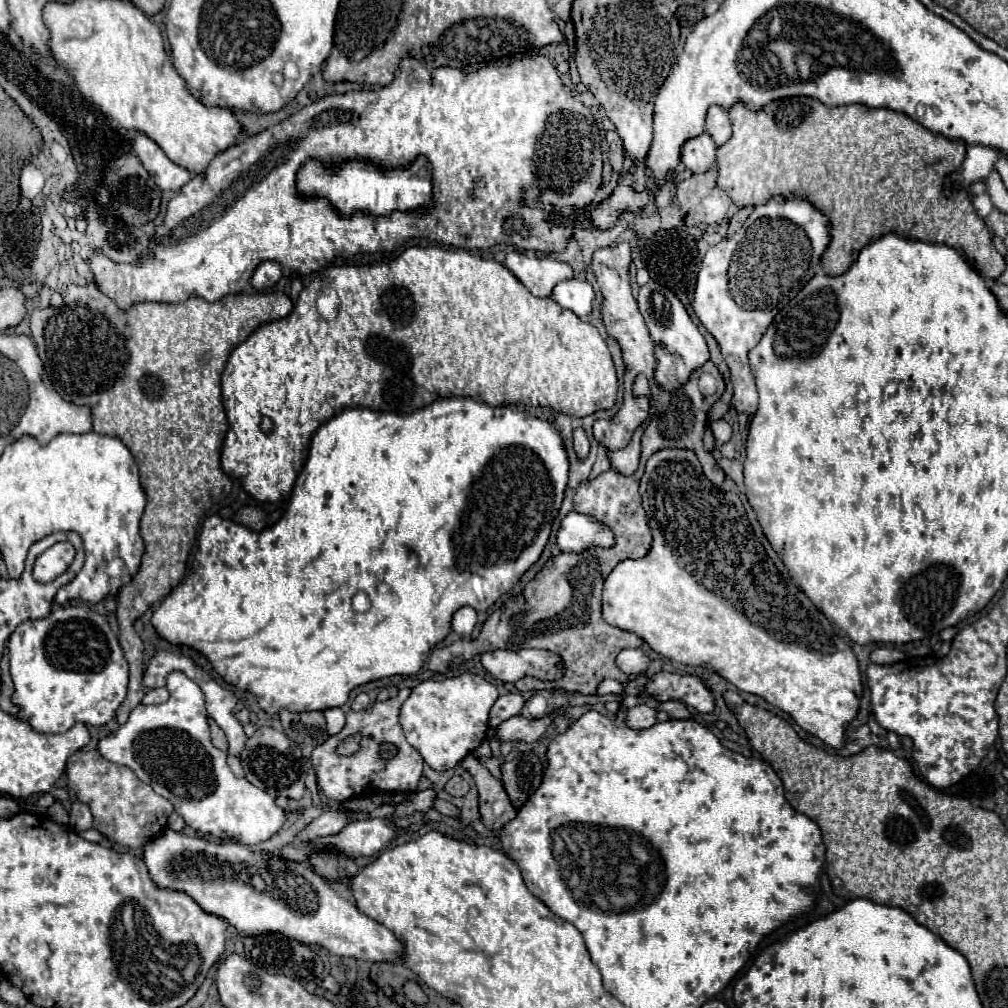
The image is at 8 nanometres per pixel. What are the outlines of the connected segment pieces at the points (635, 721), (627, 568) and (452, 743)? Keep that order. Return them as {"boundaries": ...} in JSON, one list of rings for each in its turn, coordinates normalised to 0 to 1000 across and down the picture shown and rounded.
{"boundaries":[[[[633,699],[623,703],[623,719],[627,723],[643,723],[653,717],[653,705],[645,699]]],[[[655,445],[655,447],[651,447],[641,459],[641,469],[635,477],[635,491],[637,491],[639,507],[641,507],[643,517],[645,517],[649,539],[647,539],[647,545],[643,547],[643,551],[639,555],[633,555],[633,557],[621,555],[621,557],[613,559],[613,563],[601,574],[599,588],[597,588],[597,610],[599,610],[599,614],[609,622],[631,628],[633,632],[637,632],[647,642],[647,646],[651,646],[651,648],[655,648],[663,654],[675,656],[675,658],[685,660],[685,662],[698,662],[702,666],[708,666],[714,672],[718,672],[722,678],[730,680],[734,686],[740,686],[740,688],[746,688],[746,689],[760,693],[764,699],[782,707],[798,725],[813,731],[821,741],[835,743],[839,739],[839,721],[849,713],[849,709],[853,705],[851,689],[855,689],[855,674],[853,674],[851,654],[849,654],[847,646],[843,644],[843,640],[825,624],[825,618],[804,598],[804,594],[784,574],[782,566],[774,559],[774,553],[768,555],[766,549],[762,547],[762,543],[748,531],[748,525],[746,525],[746,521],[740,513],[740,507],[738,507],[734,493],[728,491],[728,489],[720,489],[716,485],[710,485],[698,473],[694,457],[692,457],[690,449],[685,447],[685,445]]],[[[458,668],[450,674],[419,676],[409,684],[407,691],[397,703],[397,717],[401,721],[403,735],[431,765],[444,765],[462,749],[472,745],[474,739],[482,733],[484,705],[492,693],[492,682],[466,668]]]]}

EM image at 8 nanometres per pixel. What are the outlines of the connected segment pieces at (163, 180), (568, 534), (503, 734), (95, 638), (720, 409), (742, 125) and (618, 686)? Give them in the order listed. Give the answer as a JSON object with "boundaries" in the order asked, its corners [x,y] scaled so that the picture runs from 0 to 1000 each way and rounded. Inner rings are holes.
{"boundaries":[[[[131,132],[131,150],[135,152],[135,156],[141,160],[141,164],[145,166],[145,170],[149,170],[151,178],[155,180],[155,184],[161,189],[173,189],[177,191],[190,176],[185,168],[177,166],[175,162],[171,162],[165,152],[145,134],[141,132]]],[[[567,507],[558,515],[554,543],[560,549],[579,549],[587,543],[605,545],[609,543],[609,529],[603,521],[589,515],[587,511]]],[[[518,709],[502,713],[494,723],[492,723],[492,733],[494,735],[522,735],[530,737],[540,729],[540,725],[546,721],[548,713],[538,711],[538,713],[522,713]]],[[[58,602],[48,612],[24,616],[10,632],[10,670],[14,676],[12,697],[18,701],[16,713],[30,717],[36,727],[62,727],[75,717],[101,721],[115,711],[127,686],[127,656],[103,610],[83,602]]],[[[720,384],[720,390],[716,392],[716,396],[714,396],[712,400],[708,400],[708,404],[706,404],[704,410],[702,410],[702,414],[704,414],[702,418],[704,418],[704,420],[716,416],[716,414],[722,410],[722,406],[724,406],[724,394],[726,394],[726,384]]],[[[784,96],[784,98],[772,98],[768,102],[762,102],[756,110],[744,110],[740,108],[736,102],[730,102],[726,108],[724,108],[724,120],[726,120],[726,128],[728,128],[728,134],[712,148],[712,154],[710,154],[710,162],[712,162],[712,186],[716,186],[724,197],[732,203],[732,205],[740,205],[740,203],[756,203],[760,201],[762,197],[766,195],[782,195],[782,193],[796,193],[796,195],[804,195],[804,199],[815,207],[821,217],[823,217],[823,231],[825,231],[825,241],[823,245],[819,247],[819,253],[815,257],[815,267],[821,271],[821,273],[835,273],[843,267],[843,263],[849,259],[851,251],[863,243],[865,239],[881,233],[881,231],[889,231],[897,237],[909,237],[909,239],[917,239],[917,241],[933,241],[933,243],[940,243],[948,249],[952,249],[956,253],[956,257],[976,275],[976,277],[990,277],[994,273],[994,269],[998,267],[998,257],[990,251],[986,239],[984,239],[984,233],[976,221],[974,215],[968,213],[966,209],[966,203],[962,199],[962,193],[954,188],[954,186],[944,186],[942,193],[937,191],[937,180],[940,178],[942,172],[950,170],[954,166],[954,160],[956,160],[956,154],[958,154],[958,142],[952,140],[952,138],[940,138],[937,134],[931,134],[931,132],[925,132],[921,130],[919,126],[915,126],[913,122],[905,120],[901,114],[897,112],[889,112],[889,110],[883,110],[883,108],[865,108],[865,106],[859,106],[859,104],[837,104],[837,106],[819,106],[817,102],[813,102],[812,98],[806,98],[806,96]]],[[[601,674],[593,680],[592,688],[611,688],[616,689],[619,686],[619,680],[615,676],[609,676],[609,674]]]]}

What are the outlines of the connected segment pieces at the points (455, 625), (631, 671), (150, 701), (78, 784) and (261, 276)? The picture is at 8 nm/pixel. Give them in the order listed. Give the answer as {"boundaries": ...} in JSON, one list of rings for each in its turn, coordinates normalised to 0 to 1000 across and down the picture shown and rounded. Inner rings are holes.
{"boundaries":[[[[468,602],[454,604],[450,614],[448,614],[448,624],[454,630],[466,630],[470,622],[472,622],[472,606]]],[[[621,644],[613,648],[611,658],[621,670],[635,670],[643,664],[645,652],[637,644]]],[[[159,682],[159,684],[147,686],[147,688],[143,689],[141,697],[143,697],[143,699],[157,699],[157,697],[163,697],[167,691],[169,691],[169,689],[167,689],[167,684],[165,684],[165,682]]],[[[75,745],[65,757],[65,781],[85,797],[93,809],[93,822],[105,832],[139,842],[145,834],[165,822],[165,814],[171,807],[171,797],[153,787],[153,783],[139,775],[127,761],[105,755],[97,745]]],[[[264,259],[264,261],[258,261],[248,277],[248,281],[256,287],[256,289],[262,289],[262,287],[268,287],[276,281],[276,277],[280,275],[280,265],[274,261],[274,259]]]]}

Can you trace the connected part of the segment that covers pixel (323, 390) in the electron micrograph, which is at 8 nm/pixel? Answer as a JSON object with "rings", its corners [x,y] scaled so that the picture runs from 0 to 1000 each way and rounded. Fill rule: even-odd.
{"rings":[[[437,243],[427,245],[403,245],[393,257],[385,261],[371,261],[371,263],[329,263],[321,267],[321,273],[308,281],[296,295],[296,301],[292,309],[280,316],[268,318],[258,322],[242,340],[238,340],[220,370],[220,398],[226,414],[226,430],[220,443],[220,465],[224,471],[234,473],[242,485],[256,497],[280,497],[286,495],[290,489],[290,481],[294,477],[294,471],[298,469],[304,449],[308,443],[308,436],[312,428],[321,420],[323,416],[335,412],[339,406],[345,404],[363,404],[369,408],[387,408],[387,410],[409,410],[417,404],[427,402],[433,396],[438,394],[468,394],[474,398],[480,398],[484,402],[502,402],[502,400],[520,400],[520,402],[536,402],[536,404],[548,404],[552,408],[558,408],[567,414],[581,414],[595,406],[605,406],[611,400],[613,390],[613,376],[611,366],[603,348],[601,338],[595,334],[593,326],[587,320],[577,318],[567,309],[558,307],[550,297],[536,297],[530,295],[510,273],[508,269],[488,257],[478,257],[474,253],[464,251],[462,247],[440,247]],[[321,285],[335,287],[337,303],[335,303],[335,314],[333,316],[321,316],[313,307],[315,291]],[[268,414],[272,418],[272,428],[268,432],[262,432],[258,428],[258,416]]]}

